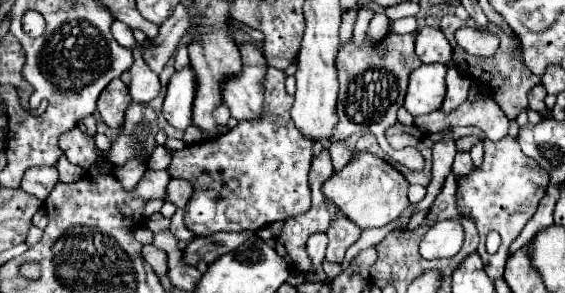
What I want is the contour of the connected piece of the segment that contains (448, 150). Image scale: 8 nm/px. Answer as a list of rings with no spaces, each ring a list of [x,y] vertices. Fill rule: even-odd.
[[[446,137],[444,141],[440,141],[440,143],[434,145],[434,149],[432,149],[432,161],[434,161],[432,181],[428,185],[426,197],[416,205],[416,211],[422,211],[422,209],[430,209],[432,207],[438,191],[442,189],[444,179],[448,177],[448,171],[452,169],[454,155],[456,155],[456,147],[454,147],[454,141],[450,137]]]

